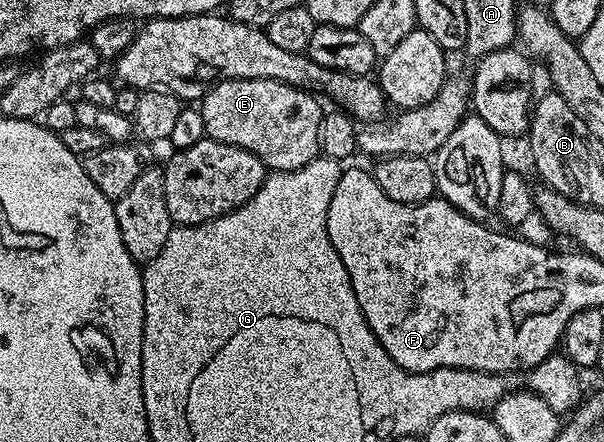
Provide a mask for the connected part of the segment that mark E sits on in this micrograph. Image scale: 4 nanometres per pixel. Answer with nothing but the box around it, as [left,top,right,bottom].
[199,79,323,172]

